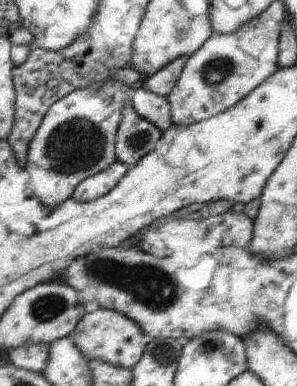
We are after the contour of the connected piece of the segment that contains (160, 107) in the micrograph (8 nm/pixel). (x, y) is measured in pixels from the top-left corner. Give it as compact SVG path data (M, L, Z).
M143 87L135 89L131 93L131 102L133 110L139 116L146 118L159 130L165 132L173 126L171 122L171 110L166 97L153 94L150 90L145 90Z

